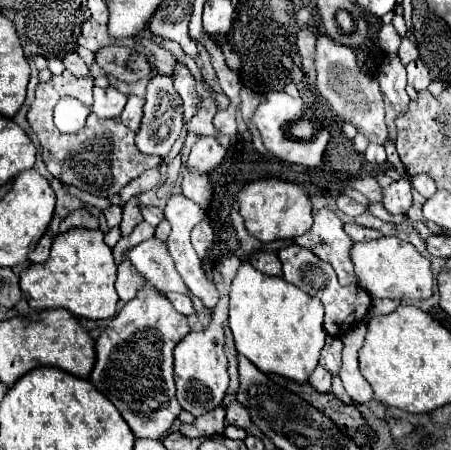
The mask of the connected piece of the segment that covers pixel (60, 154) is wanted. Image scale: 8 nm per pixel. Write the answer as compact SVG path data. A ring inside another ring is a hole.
M63 72L59 76L51 76L49 82L37 84L35 102L31 104L27 112L27 120L31 130L37 134L41 148L43 148L43 162L47 170L61 180L67 186L77 186L81 190L91 192L93 196L113 198L121 192L123 186L127 186L133 178L141 176L145 170L159 166L159 158L153 156L153 162L149 156L141 154L135 146L135 132L129 130L119 122L119 118L101 120L93 112L87 116L85 128L81 128L75 134L63 134L53 124L53 108L55 102L61 96L73 96L81 100L85 106L91 106L93 98L93 76L77 78L71 72Z

